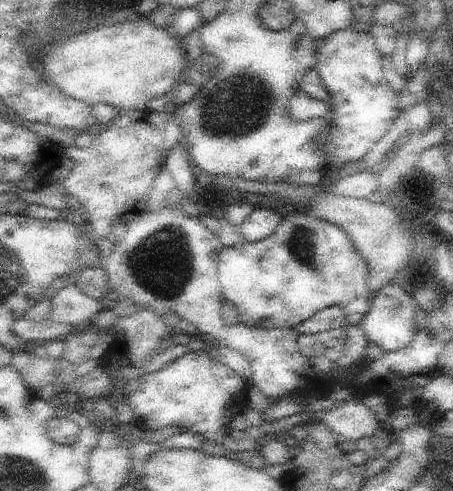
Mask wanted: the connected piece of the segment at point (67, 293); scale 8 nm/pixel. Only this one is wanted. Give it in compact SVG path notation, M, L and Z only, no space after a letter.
M67 284L65 288L61 288L53 298L51 298L51 314L45 322L53 324L71 324L73 328L83 322L83 320L91 320L95 322L95 318L103 312L99 300L83 294L75 284Z

